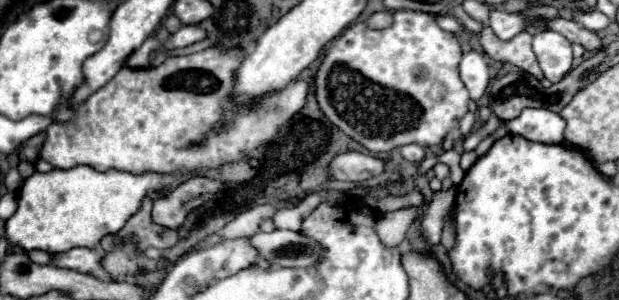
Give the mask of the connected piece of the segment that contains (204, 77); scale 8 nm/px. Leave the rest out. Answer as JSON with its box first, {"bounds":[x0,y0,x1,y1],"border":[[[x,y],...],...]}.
{"bounds":[40,48,308,174],"border":[[[208,48],[204,52],[196,52],[190,56],[176,56],[168,58],[164,64],[156,68],[132,70],[122,66],[120,72],[100,90],[96,90],[88,100],[84,100],[76,110],[76,120],[68,124],[50,124],[46,128],[46,140],[40,150],[40,158],[60,170],[74,168],[78,164],[88,164],[100,172],[104,170],[120,170],[130,174],[144,174],[144,172],[176,172],[176,170],[202,170],[202,168],[218,168],[226,162],[236,162],[248,150],[270,142],[276,138],[278,128],[288,122],[306,102],[308,84],[306,82],[292,82],[280,94],[272,94],[272,98],[264,98],[252,114],[238,114],[236,122],[230,130],[222,130],[212,134],[212,142],[204,142],[212,126],[220,124],[222,108],[220,104],[232,92],[232,74],[236,66],[240,66],[242,52],[240,50],[220,50]]]}

